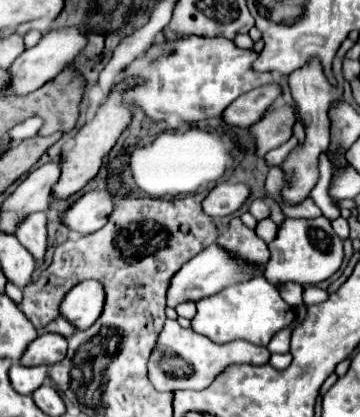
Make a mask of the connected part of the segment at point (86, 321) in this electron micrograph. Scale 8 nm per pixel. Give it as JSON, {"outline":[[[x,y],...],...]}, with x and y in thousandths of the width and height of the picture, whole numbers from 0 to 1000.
{"outline":[[[228,674],[200,688],[167,727],[167,755],[206,779],[206,789],[244,789],[289,736],[289,693],[267,674]]]}

